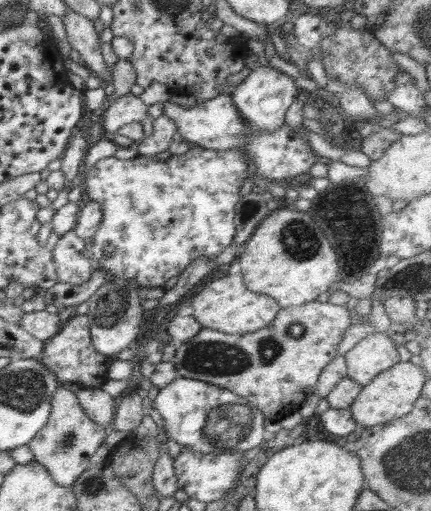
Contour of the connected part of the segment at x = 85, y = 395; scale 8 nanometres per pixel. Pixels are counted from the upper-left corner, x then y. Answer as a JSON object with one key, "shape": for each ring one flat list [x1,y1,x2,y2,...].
{"shape":[[82,388,75,392,75,395,89,419,92,419,97,425,110,428,116,404,113,397,101,388]]}

